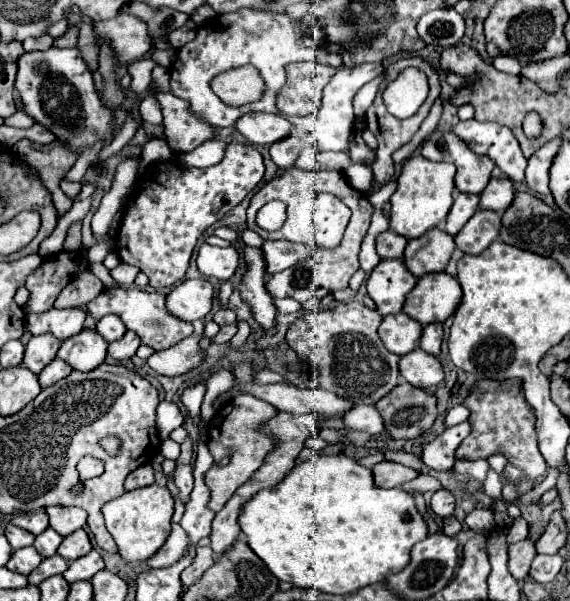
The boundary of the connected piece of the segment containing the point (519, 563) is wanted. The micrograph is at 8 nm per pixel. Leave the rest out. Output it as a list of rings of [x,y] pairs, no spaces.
[[[529,538],[517,542],[517,544],[509,544],[509,562],[507,562],[507,568],[511,572],[511,576],[515,580],[525,580],[527,574],[529,574],[529,566],[531,566],[531,560],[535,558],[535,546]]]

